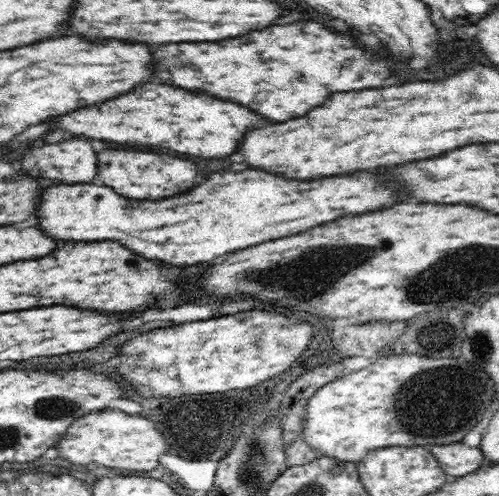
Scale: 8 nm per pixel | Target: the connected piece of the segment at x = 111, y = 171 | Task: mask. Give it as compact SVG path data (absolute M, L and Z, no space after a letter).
M106 149L98 153L98 177L104 185L110 185L116 193L130 199L164 199L178 193L186 193L196 185L196 163L186 161L170 153L136 151L136 149Z

